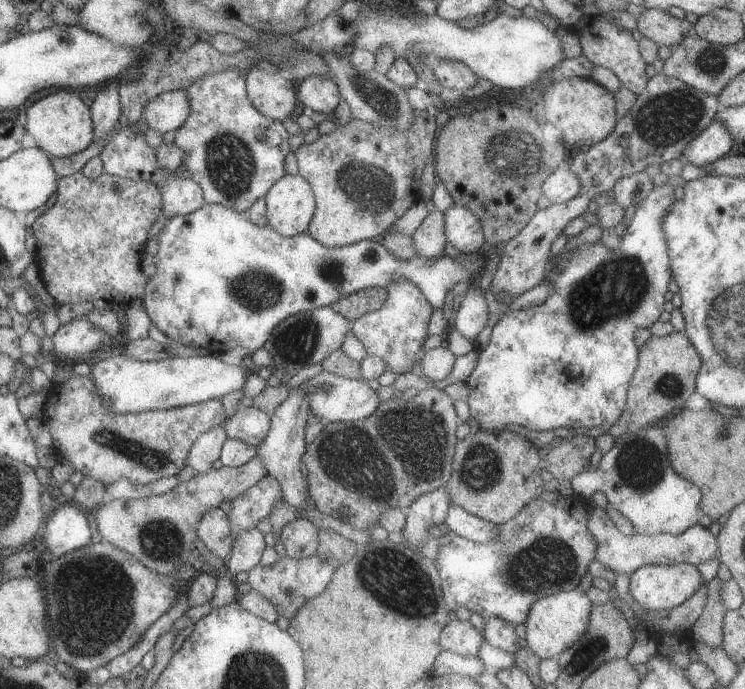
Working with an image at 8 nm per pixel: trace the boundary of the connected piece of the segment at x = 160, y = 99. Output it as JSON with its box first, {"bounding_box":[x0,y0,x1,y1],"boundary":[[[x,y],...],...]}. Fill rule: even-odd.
{"bounding_box":[142,89,190,134],"boundary":[[[177,89],[158,94],[149,99],[144,106],[142,119],[150,129],[158,134],[175,130],[190,113],[185,89]]]}

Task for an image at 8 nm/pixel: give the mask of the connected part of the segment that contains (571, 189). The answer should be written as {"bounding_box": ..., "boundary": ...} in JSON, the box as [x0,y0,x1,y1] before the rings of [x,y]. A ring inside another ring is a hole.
{"bounding_box":[541,165,580,204],"boundary":[[[565,165],[559,166],[544,178],[541,190],[551,204],[562,204],[577,196],[580,180]]]}

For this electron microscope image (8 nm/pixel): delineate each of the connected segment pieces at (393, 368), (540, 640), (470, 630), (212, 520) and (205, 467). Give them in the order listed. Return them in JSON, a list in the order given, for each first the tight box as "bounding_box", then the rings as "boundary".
[{"bounding_box":[351,279,432,375],"boundary":[[[405,279],[389,283],[383,306],[359,316],[351,322],[353,336],[363,344],[367,355],[375,355],[385,363],[386,370],[400,375],[409,373],[411,365],[424,357],[423,342],[428,337],[427,324],[432,306],[416,286]]]},{"bounding_box":[525,588,592,659],"boundary":[[[579,588],[561,591],[536,600],[529,609],[525,626],[525,640],[528,649],[540,659],[553,659],[578,638],[585,634],[588,627],[592,602]]]},{"bounding_box":[439,617,483,657],"boundary":[[[457,617],[447,619],[439,633],[441,648],[459,656],[475,657],[483,641],[481,634],[469,621],[460,621]]]},{"bounding_box":[196,508,234,560],"boundary":[[[220,508],[207,509],[202,514],[196,528],[196,535],[215,556],[225,560],[230,556],[234,536],[228,516]]]},{"bounding_box":[185,424,225,473],"boundary":[[[222,424],[205,431],[191,445],[185,463],[198,473],[206,473],[211,469],[211,464],[220,458],[220,450],[225,439]]]}]

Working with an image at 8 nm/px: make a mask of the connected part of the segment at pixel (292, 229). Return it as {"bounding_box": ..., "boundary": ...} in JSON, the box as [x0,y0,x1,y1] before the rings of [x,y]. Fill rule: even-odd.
{"bounding_box":[263,175,315,237],"boundary":[[[283,175],[263,199],[267,226],[284,237],[306,232],[315,201],[311,186],[301,175]]]}

